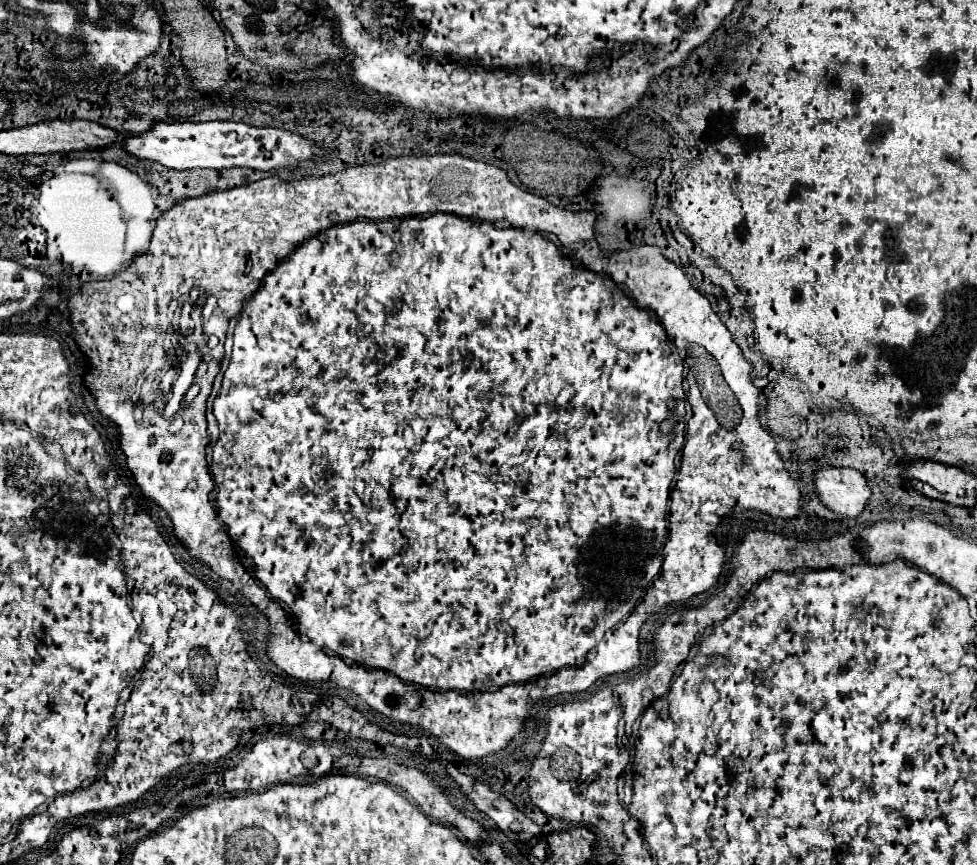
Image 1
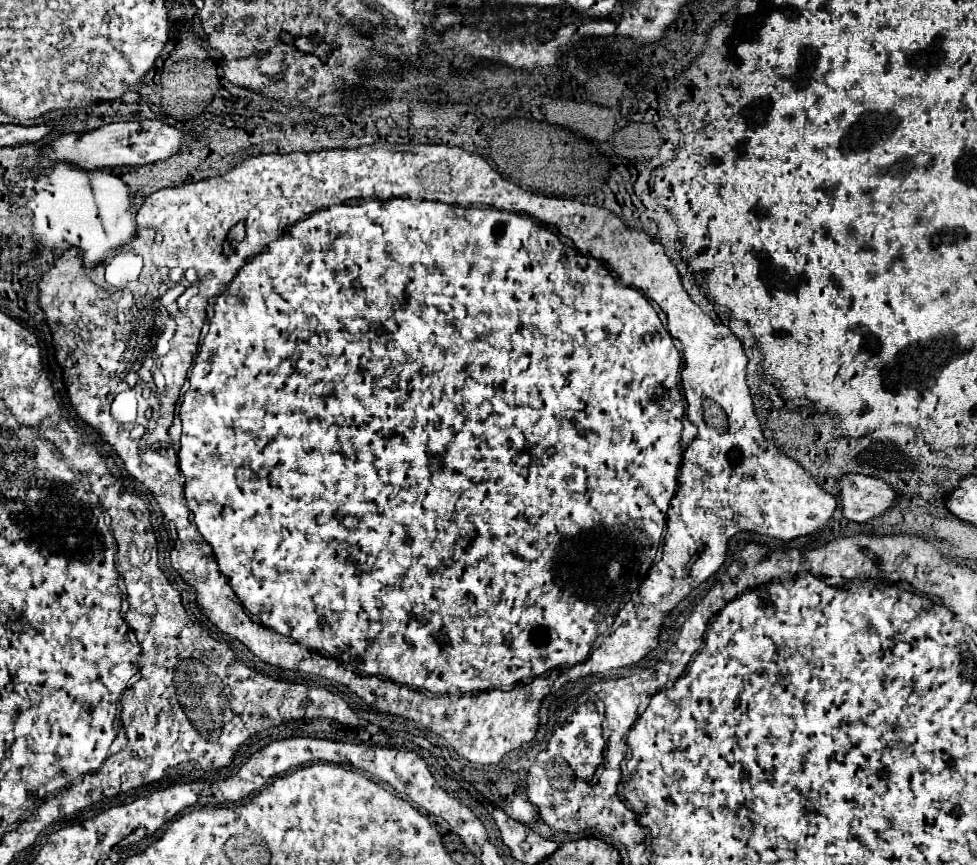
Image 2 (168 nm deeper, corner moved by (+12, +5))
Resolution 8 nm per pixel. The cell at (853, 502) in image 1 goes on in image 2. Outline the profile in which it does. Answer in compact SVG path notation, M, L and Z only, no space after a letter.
M848 474L840 480L840 508L852 522L870 522L890 510L896 500L898 490L884 480L862 474Z

